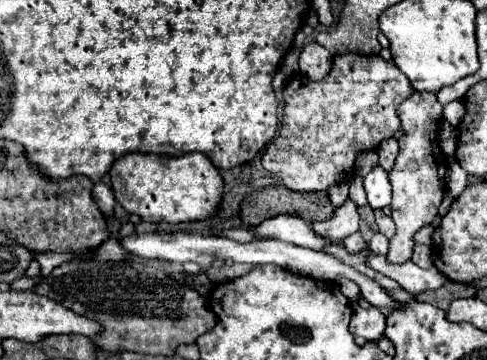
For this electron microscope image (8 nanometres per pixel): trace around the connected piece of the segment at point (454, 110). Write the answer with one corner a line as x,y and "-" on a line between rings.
450,101
444,105
444,119
446,121
462,121
464,117
464,103
462,101

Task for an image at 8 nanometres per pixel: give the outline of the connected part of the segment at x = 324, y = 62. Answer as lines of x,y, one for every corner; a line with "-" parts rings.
316,41
308,43
300,55
300,73
312,81
318,81
330,69
332,69
332,55

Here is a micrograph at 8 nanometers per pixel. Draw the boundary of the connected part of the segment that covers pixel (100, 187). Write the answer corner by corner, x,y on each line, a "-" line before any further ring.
104,183
94,185
94,201
106,217
114,217
114,203
116,201
114,201
114,193
108,185
104,185

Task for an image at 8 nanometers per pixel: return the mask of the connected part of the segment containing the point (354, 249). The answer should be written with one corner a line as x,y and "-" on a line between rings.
354,233
354,235
350,235
350,237
344,239
344,247
348,249
348,253
358,253
360,249
366,247
366,241
362,239
360,233

